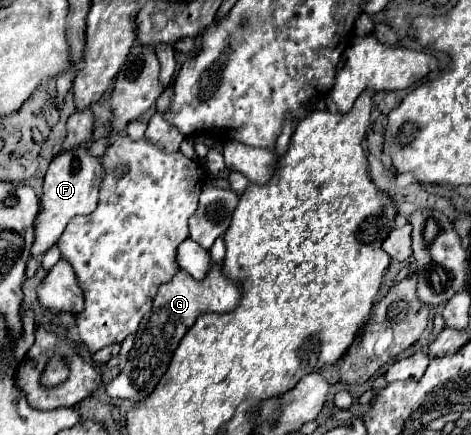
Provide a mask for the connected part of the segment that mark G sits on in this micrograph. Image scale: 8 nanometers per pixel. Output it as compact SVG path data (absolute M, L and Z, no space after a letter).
M213 263L205 279L201 281L193 279L187 271L179 269L169 283L159 285L151 313L147 313L141 319L127 363L117 375L117 379L113 379L107 385L107 395L115 399L129 399L133 403L145 401L151 395L151 391L157 387L161 377L165 375L173 351L177 349L183 335L191 329L195 319L203 313L229 313L239 305L239 301L241 301L239 285L225 277L219 263Z

